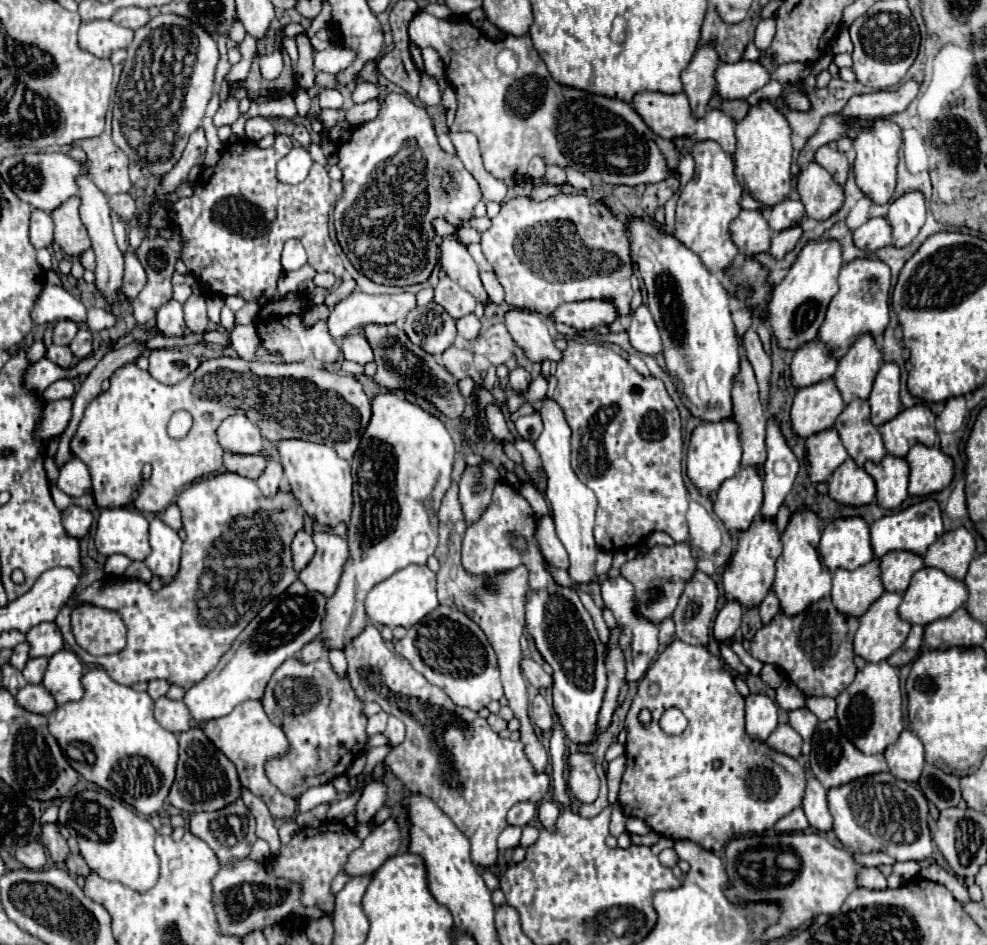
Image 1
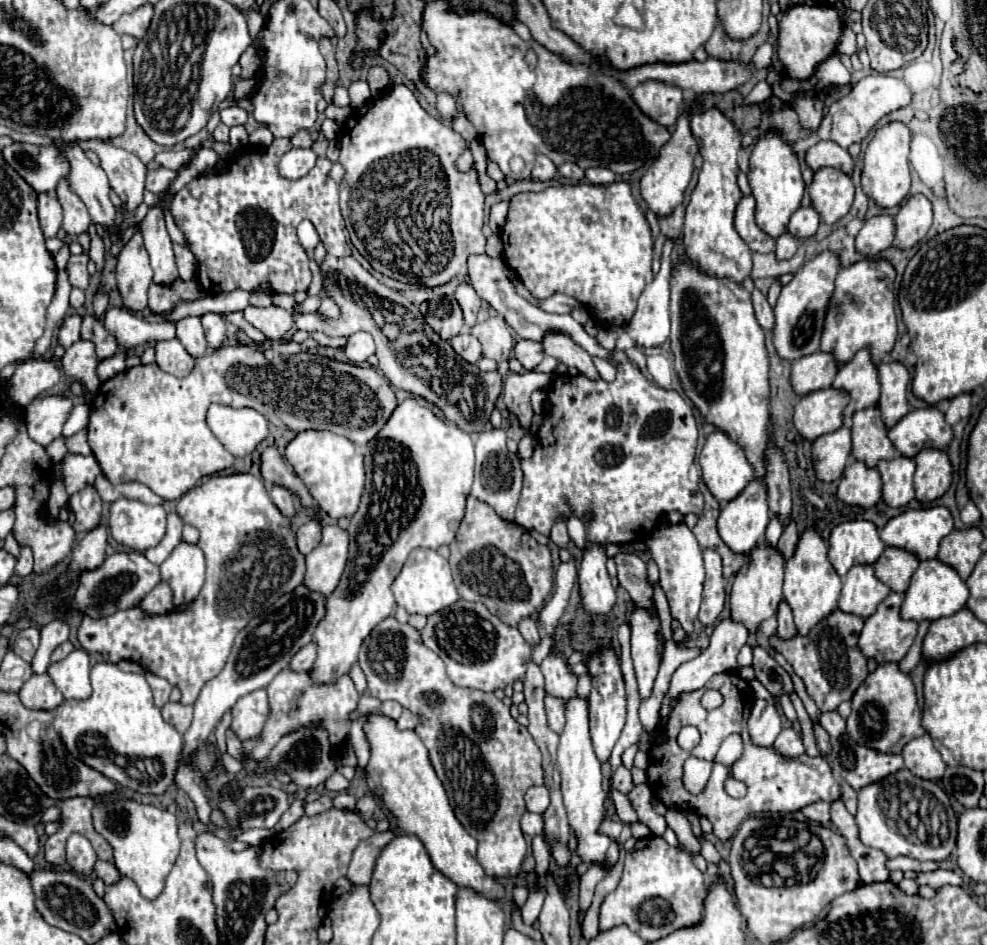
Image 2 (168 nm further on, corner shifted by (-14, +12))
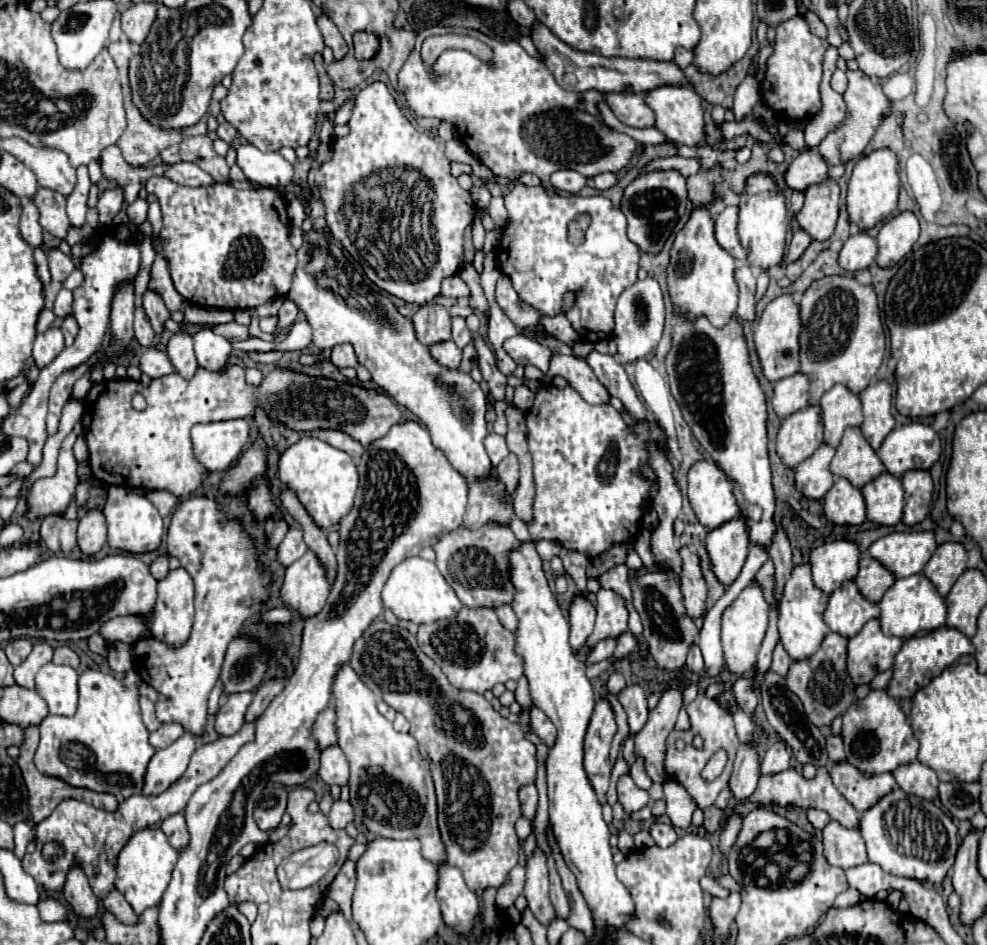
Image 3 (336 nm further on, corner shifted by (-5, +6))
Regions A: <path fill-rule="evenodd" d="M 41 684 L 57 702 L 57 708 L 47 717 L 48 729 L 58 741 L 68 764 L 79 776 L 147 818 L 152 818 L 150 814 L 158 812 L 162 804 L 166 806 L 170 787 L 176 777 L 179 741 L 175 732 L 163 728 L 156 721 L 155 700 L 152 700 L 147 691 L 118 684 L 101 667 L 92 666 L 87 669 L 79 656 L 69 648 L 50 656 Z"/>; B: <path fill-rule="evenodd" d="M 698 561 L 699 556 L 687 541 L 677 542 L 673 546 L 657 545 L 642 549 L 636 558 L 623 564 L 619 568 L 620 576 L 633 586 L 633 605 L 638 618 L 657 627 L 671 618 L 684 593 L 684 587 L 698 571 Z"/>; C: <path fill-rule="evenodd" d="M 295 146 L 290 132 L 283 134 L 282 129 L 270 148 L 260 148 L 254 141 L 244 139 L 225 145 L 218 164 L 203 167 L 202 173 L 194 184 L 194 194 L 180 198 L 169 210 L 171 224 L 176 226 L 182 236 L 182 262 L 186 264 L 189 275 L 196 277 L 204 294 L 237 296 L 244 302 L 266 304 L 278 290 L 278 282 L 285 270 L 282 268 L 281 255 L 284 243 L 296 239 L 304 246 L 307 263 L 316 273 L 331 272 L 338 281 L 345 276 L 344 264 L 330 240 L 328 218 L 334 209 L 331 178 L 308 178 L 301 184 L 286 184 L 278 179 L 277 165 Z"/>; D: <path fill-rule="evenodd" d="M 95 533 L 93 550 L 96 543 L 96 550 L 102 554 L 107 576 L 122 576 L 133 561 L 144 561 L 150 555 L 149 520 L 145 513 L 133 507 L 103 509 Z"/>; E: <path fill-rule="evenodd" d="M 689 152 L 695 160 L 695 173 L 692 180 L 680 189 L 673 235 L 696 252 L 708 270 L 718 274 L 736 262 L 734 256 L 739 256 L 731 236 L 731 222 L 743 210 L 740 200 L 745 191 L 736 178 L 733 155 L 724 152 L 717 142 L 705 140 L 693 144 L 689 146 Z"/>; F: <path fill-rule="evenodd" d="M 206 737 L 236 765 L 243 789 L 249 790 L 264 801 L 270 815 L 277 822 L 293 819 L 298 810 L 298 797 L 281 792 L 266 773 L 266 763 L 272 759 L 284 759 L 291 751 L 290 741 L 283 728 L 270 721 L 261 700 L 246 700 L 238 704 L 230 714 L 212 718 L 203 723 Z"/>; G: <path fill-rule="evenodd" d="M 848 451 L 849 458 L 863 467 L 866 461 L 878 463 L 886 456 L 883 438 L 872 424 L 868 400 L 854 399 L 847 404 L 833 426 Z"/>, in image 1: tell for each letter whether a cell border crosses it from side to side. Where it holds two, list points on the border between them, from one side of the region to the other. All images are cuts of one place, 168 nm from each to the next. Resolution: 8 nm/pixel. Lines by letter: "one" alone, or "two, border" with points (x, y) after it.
A: two, border (87, 669), (82, 676), (83, 694), (78, 699), (65, 701), (57, 705)
B: one
C: one
D: two, border (103, 558), (111, 553), (121, 553), (132, 561)
E: one
F: one
G: one

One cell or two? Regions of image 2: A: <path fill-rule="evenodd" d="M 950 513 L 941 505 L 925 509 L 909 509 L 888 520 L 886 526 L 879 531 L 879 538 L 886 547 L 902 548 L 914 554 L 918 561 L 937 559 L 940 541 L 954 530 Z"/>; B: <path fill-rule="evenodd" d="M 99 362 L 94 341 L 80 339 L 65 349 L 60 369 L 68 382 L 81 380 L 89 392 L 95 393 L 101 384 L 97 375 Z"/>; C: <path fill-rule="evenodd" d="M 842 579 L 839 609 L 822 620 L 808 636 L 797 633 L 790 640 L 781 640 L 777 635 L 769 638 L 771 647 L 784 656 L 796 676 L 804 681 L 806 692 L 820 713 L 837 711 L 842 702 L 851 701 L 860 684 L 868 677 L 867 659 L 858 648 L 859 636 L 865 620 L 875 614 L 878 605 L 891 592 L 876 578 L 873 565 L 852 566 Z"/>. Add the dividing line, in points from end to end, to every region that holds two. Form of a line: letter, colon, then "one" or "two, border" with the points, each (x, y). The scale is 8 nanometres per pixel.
A: one
B: one
C: two, border (839, 609), (846, 613), (858, 615), (864, 621)

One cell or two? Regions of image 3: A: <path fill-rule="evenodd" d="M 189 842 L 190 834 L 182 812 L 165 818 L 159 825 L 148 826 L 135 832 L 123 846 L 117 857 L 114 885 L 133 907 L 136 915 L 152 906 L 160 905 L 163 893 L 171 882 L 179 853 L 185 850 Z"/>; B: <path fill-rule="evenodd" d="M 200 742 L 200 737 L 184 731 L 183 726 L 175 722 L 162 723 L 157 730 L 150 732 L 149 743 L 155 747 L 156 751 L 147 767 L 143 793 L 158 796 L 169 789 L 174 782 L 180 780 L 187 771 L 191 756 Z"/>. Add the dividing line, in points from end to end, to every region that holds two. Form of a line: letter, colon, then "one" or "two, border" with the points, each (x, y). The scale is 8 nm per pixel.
A: two, border (159, 825), (169, 843), (179, 852)
B: two, border (184, 731), (175, 741), (156, 749)

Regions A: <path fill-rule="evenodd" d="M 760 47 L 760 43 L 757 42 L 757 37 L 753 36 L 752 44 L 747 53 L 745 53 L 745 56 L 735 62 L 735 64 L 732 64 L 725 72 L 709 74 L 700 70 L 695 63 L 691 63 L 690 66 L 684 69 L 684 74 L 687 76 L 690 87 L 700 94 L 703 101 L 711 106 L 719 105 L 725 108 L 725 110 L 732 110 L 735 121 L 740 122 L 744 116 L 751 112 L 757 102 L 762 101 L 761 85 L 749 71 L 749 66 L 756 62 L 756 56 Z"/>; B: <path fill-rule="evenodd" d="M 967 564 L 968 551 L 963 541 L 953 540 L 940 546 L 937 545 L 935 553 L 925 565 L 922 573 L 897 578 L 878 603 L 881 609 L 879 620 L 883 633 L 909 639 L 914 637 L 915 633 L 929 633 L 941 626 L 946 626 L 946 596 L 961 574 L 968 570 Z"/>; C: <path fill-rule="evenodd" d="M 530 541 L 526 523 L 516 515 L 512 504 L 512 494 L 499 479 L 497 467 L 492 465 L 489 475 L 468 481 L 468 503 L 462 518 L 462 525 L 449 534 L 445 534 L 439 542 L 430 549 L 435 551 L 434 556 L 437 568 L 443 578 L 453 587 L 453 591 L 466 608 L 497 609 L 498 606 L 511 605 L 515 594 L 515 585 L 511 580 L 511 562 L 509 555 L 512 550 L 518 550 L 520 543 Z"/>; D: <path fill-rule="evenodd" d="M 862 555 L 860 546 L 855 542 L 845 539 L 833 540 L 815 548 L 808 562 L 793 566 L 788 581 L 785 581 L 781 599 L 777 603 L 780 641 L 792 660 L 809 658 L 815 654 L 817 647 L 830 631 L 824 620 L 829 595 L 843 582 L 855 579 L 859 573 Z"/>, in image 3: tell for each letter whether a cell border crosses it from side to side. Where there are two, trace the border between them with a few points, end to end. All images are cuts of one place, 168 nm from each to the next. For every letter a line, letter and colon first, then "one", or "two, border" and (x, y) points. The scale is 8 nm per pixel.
A: two, border (749, 71), (736, 86), (733, 94), (732, 109)
B: two, border (921, 573), (934, 585), (945, 597)
C: two, border (461, 525), (469, 529), (475, 529), (486, 521), (500, 522), (514, 533), (519, 543)
D: two, border (808, 560), (812, 581), (828, 595)

